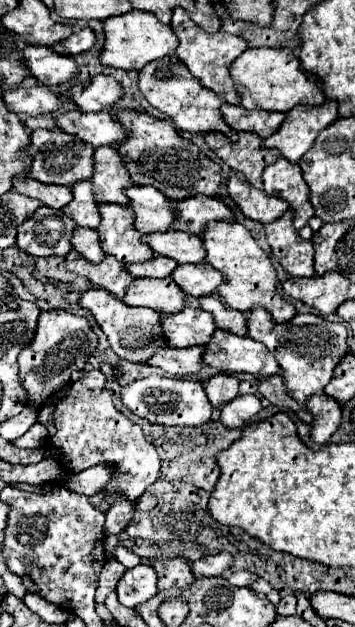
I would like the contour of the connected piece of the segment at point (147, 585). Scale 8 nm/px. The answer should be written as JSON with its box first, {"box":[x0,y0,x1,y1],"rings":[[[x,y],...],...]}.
{"box":[116,565,158,609],"rings":[[[138,565],[134,569],[126,569],[122,579],[118,581],[116,593],[122,605],[134,609],[150,601],[158,593],[156,583],[158,583],[156,571],[150,565]]]}

